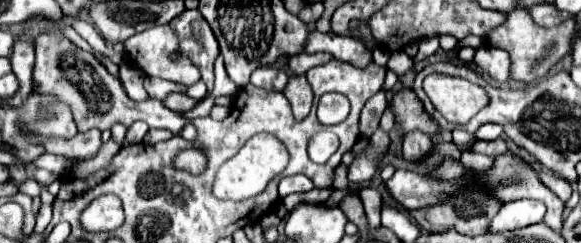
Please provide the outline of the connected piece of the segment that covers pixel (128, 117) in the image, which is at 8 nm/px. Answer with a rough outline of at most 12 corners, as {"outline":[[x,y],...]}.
{"outline":[[63,34],[35,38],[33,80],[73,110],[79,132],[185,124],[159,100],[135,102]]}

